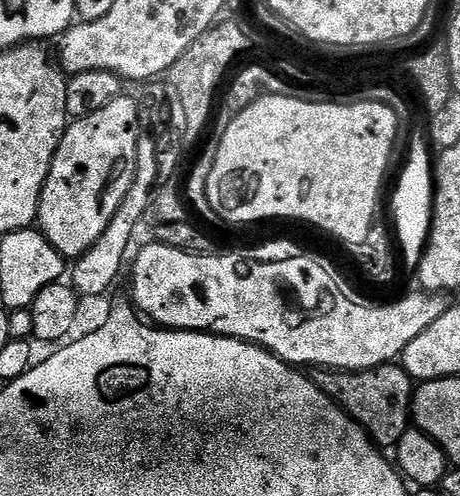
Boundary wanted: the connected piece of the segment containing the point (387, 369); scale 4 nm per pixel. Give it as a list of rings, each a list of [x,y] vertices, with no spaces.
[[[388,364],[372,370],[319,368],[314,371],[313,381],[316,388],[323,394],[328,394],[337,406],[366,430],[368,438],[380,448],[395,447],[412,425],[413,380],[402,365]]]

